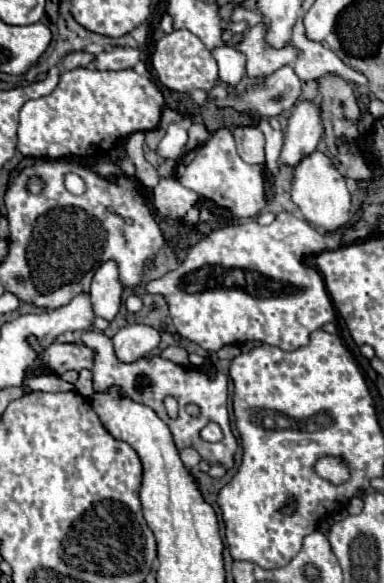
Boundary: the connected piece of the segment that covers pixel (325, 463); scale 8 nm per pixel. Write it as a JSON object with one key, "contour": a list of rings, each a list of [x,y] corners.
{"contour":[[[321,458],[315,466],[317,474],[321,478],[327,478],[329,482],[345,482],[347,480],[347,466],[339,462],[339,458]]]}

